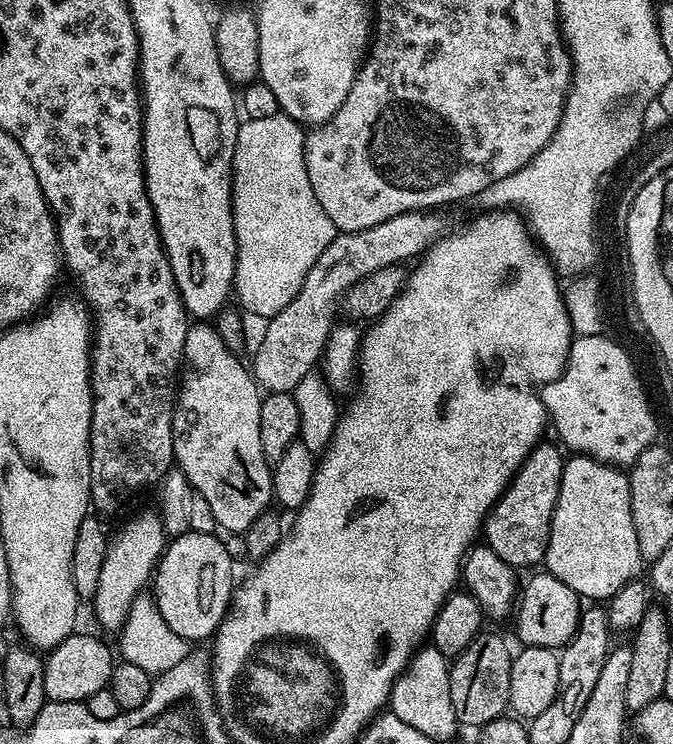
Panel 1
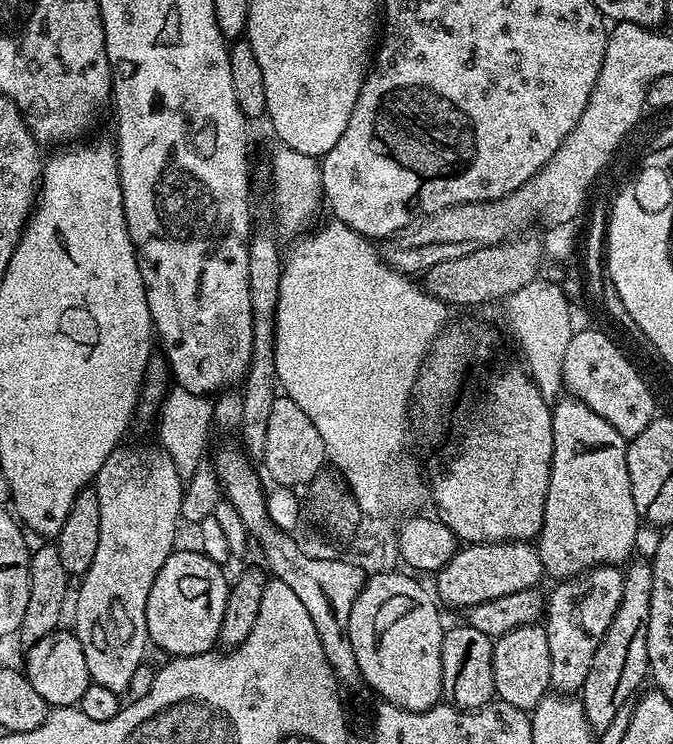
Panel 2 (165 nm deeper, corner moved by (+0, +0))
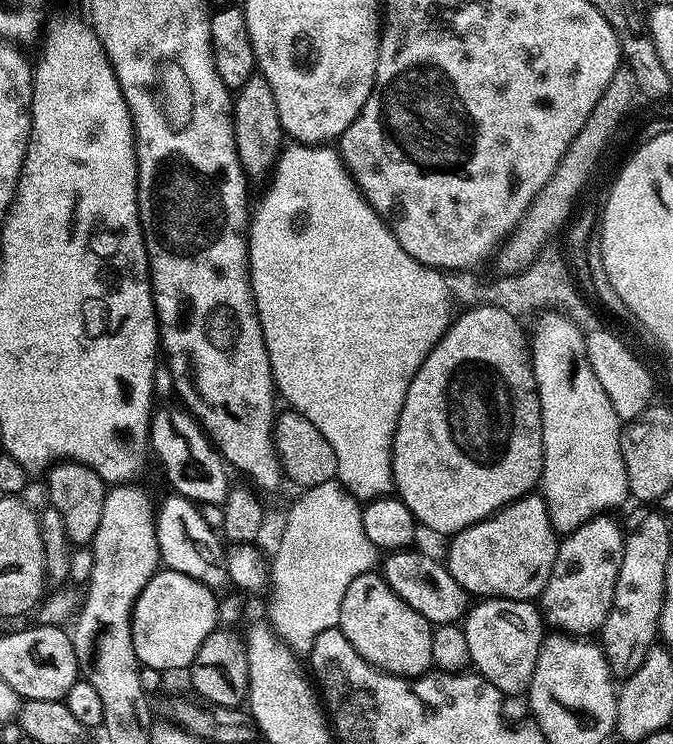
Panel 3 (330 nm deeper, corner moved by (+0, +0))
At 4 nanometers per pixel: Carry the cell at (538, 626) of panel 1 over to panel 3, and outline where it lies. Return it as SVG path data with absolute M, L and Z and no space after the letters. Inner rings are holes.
M396 550L385 555L382 560L382 575L402 602L409 604L422 614L429 624L454 624L463 621L470 607L468 593L455 578L449 574L447 567L432 556L413 550Z

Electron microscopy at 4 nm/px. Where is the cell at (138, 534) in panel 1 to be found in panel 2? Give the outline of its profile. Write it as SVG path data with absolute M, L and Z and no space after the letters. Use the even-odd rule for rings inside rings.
M125 443L123 446L116 448L110 454L110 458L106 458L106 462L102 462L102 470L98 470L96 479L94 481L94 487L96 493L98 494L98 514L100 515L100 525L98 526L98 551L94 553L94 562L90 562L90 570L86 570L82 579L79 581L80 589L75 589L74 592L74 604L76 600L76 625L74 625L74 631L78 642L82 642L82 654L86 654L86 666L88 667L88 675L90 677L91 683L97 684L98 686L106 686L106 690L114 690L117 694L127 693L128 687L130 686L130 678L134 675L134 670L138 670L140 664L145 663L146 656L144 656L144 647L149 647L150 641L148 639L148 631L146 630L146 598L150 594L150 586L154 586L154 578L158 578L158 570L162 570L162 562L166 562L166 558L173 550L177 547L176 544L176 527L182 524L180 507L182 506L185 481L181 480L178 476L178 472L175 469L174 463L170 460L170 455L168 455L162 447L154 446L151 448L148 444L128 444Z

